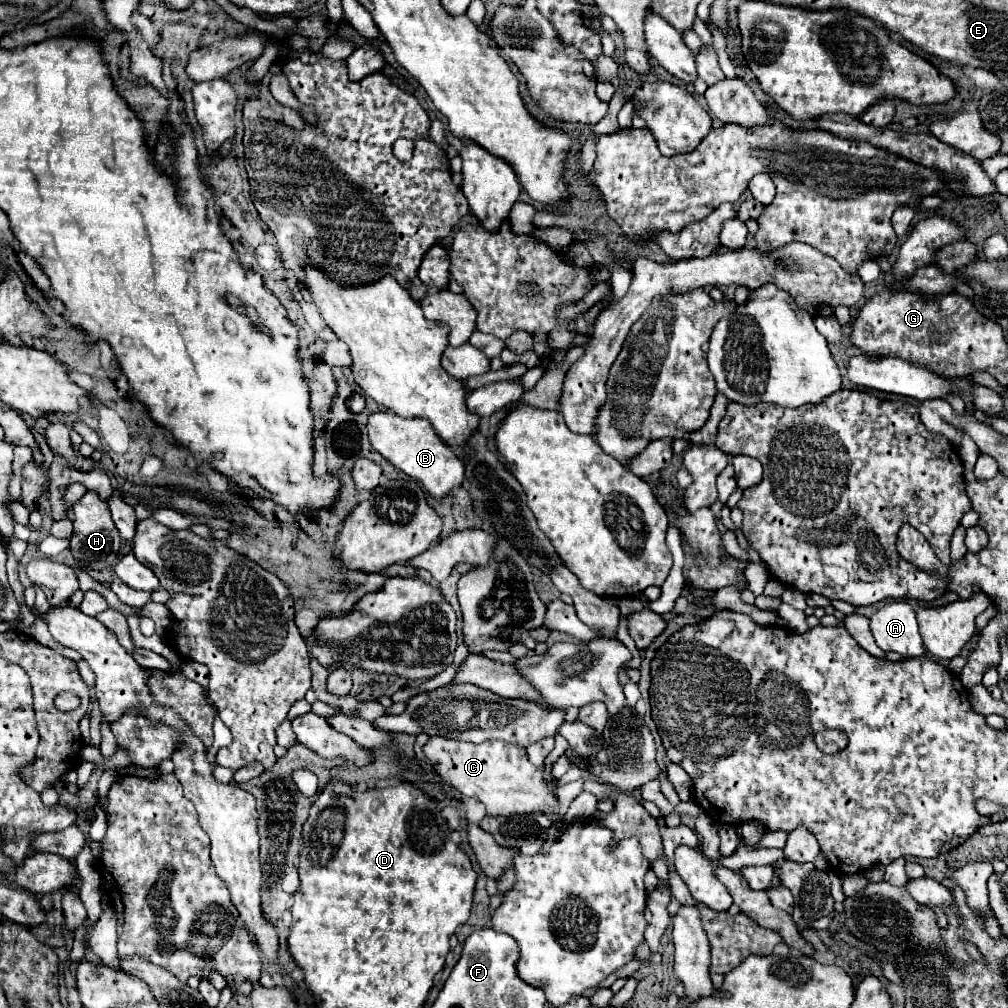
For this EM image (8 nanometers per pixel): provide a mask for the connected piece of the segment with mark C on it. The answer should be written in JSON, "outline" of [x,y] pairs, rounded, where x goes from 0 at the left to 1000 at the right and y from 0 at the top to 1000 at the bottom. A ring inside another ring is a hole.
{"outline":[[[430,730],[420,742],[422,756],[434,762],[434,768],[441,778],[453,782],[461,792],[475,794],[481,798],[487,810],[511,810],[527,808],[529,804],[543,804],[551,800],[549,782],[551,778],[539,776],[539,762],[531,762],[521,742],[501,738],[499,734],[485,734],[479,738],[467,738],[447,732]]]}

